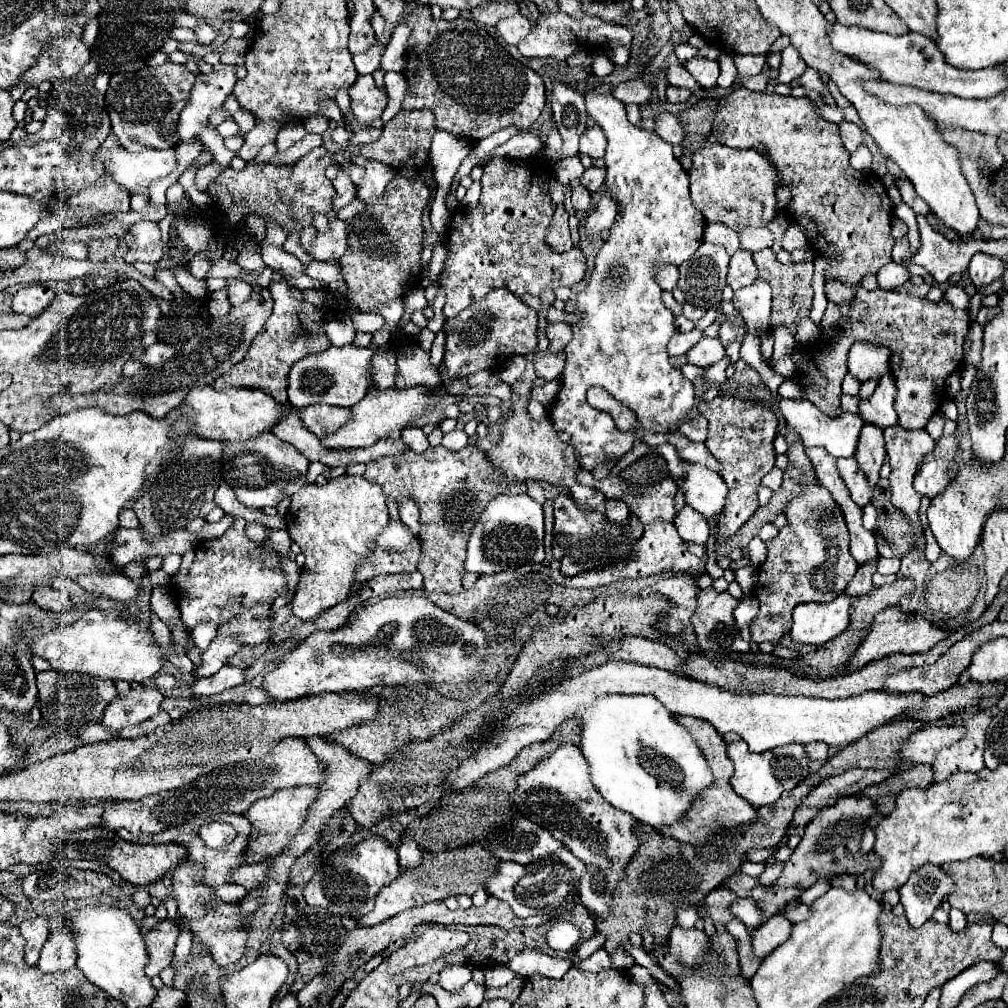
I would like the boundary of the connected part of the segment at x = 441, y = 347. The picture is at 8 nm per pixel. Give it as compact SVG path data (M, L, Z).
M441 329L437 335L435 335L435 341L433 341L433 347L431 347L431 363L435 367L439 367L443 363L443 351L445 351L445 331Z

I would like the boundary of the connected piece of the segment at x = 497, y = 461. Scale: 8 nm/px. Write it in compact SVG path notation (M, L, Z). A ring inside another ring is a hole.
M521 401L513 403L513 413L509 415L509 419L503 427L503 437L487 453L487 457L501 471L501 477L507 477L509 481L525 483L527 479L535 479L535 481L547 481L553 485L565 485L567 489L571 485L569 491L571 491L571 495L579 507L587 507L587 509L605 513L605 495L597 489L583 487L573 479L575 473L571 473L571 471L579 469L579 463L577 463L573 449L567 443L559 441L553 425L547 417L543 421L531 419L531 415L525 409L525 403L521 403ZM555 473L557 473L557 477L555 477Z

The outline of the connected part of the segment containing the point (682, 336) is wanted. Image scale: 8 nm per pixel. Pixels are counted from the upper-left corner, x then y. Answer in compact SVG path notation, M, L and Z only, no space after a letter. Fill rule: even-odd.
M689 331L689 333L675 333L669 341L669 355L685 355L699 339L703 337L701 331Z

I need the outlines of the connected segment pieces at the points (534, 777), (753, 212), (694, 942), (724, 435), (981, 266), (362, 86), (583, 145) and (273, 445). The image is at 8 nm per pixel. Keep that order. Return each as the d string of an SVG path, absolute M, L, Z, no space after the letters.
M565 743L533 771L519 777L515 803L521 815L547 829L587 865L587 873L579 887L581 903L593 919L607 915L611 909L611 895L639 849L639 839L635 835L637 821L629 813L611 807L601 793L597 793L589 777L587 761L581 757L581 749Z
M721 143L705 145L693 155L689 181L693 205L707 221L719 221L729 229L741 231L745 227L765 227L779 215L775 195L779 185L777 169L755 149L739 151Z
M675 925L675 929L671 931L671 937L667 941L667 947L671 951L671 955L687 969L695 969L705 965L705 951L709 945L709 937L705 935L705 931L699 929L683 929L679 925Z
M715 397L713 401L701 401L697 411L709 421L709 437L705 447L723 465L721 477L729 487L729 499L719 517L717 539L731 537L759 507L757 487L761 479L775 465L773 439L777 433L777 417L769 407L755 401L741 401L737 397Z
M975 253L969 263L969 275L975 285L989 285L999 279L1005 271L1005 265L997 257L989 257L987 253Z
M359 75L351 87L353 87L349 93L351 111L357 117L357 121L363 125L369 125L373 119L379 119L387 105L387 95L383 89L375 85L373 77Z
M593 125L581 135L579 153L585 153L593 159L601 159L603 153L605 153L605 145L607 145L607 139L605 139L603 129L599 125Z
M261 433L249 441L233 441L223 451L223 479L247 507L275 507L281 499L291 497L307 485L307 469L309 459L273 433Z

